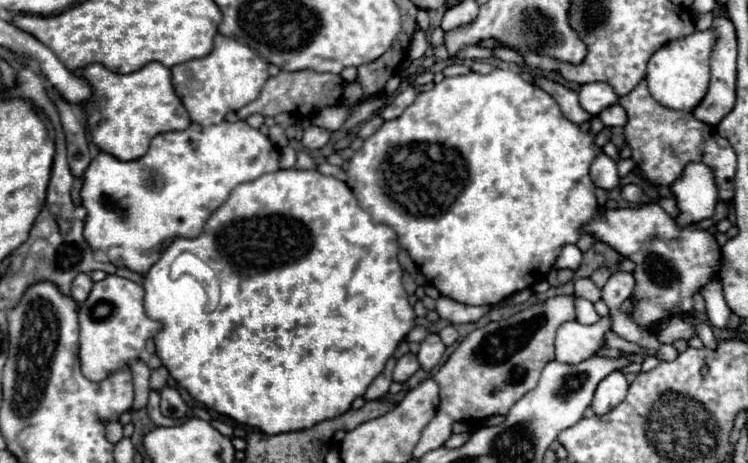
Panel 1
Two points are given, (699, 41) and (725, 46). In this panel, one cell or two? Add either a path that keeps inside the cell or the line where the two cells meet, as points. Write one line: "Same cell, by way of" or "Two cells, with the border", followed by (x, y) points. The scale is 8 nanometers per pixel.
Two cells, with the border (692, 113), (694, 108), (706, 97), (710, 85), (711, 53), (715, 44), (715, 36), (711, 29)

